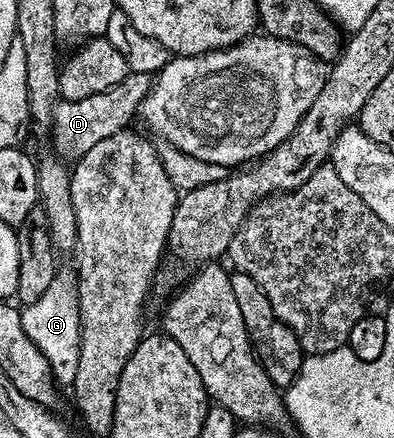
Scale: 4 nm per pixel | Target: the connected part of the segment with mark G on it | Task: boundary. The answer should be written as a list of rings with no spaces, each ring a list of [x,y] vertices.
[[[58,271],[57,277],[47,286],[36,302],[21,308],[23,330],[27,330],[27,338],[35,342],[35,346],[43,354],[49,364],[49,371],[58,385],[72,385],[75,370],[79,370],[79,346],[81,345],[81,315],[79,314],[79,298],[77,297],[78,281],[72,271]]]

